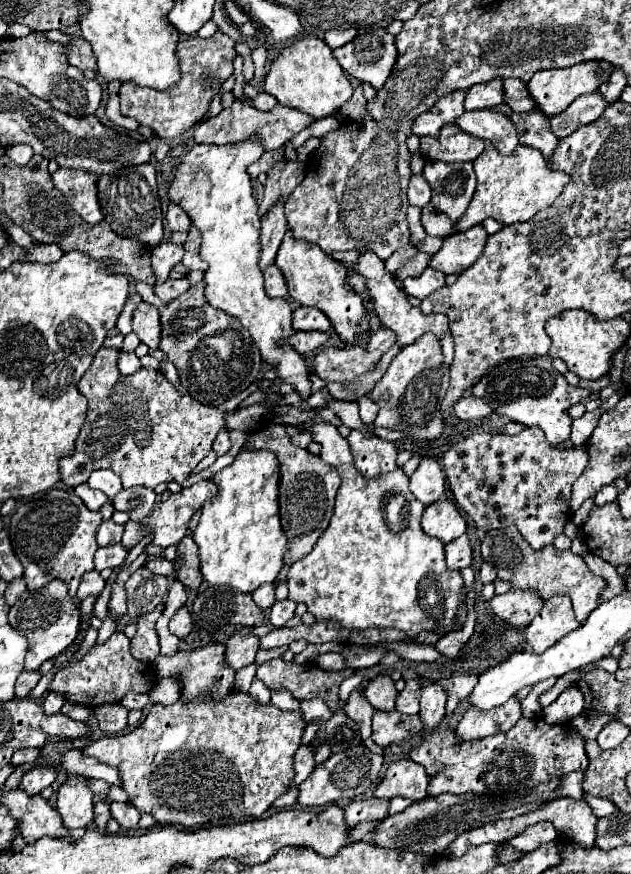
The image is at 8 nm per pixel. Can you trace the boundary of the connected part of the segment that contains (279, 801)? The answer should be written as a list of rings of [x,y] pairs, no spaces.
[[[291,787],[287,793],[283,793],[281,797],[275,799],[275,807],[279,809],[285,809],[285,807],[295,807],[297,805],[297,795],[299,795],[299,789],[297,787]]]

